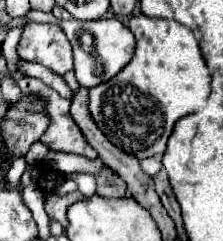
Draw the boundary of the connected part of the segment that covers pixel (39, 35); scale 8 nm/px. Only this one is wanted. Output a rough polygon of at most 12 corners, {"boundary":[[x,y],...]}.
{"boundary":[[26,24],[18,56],[56,74],[74,68],[56,24]]}

